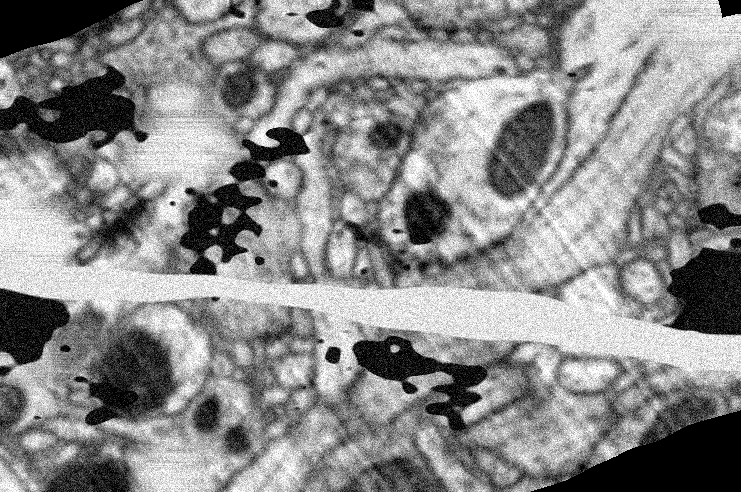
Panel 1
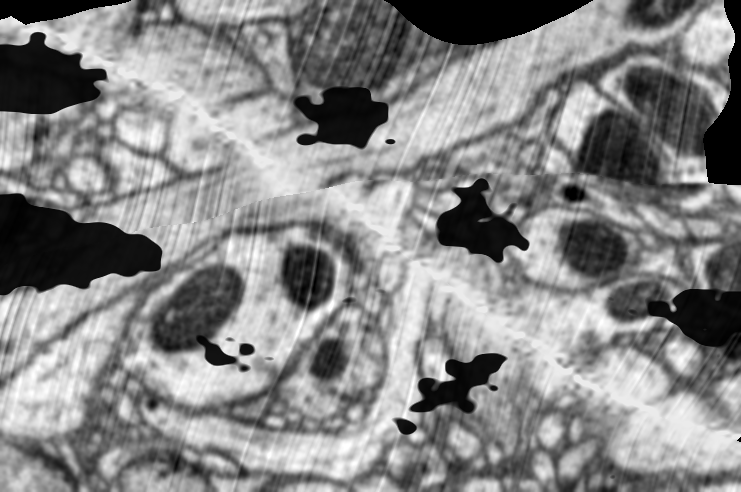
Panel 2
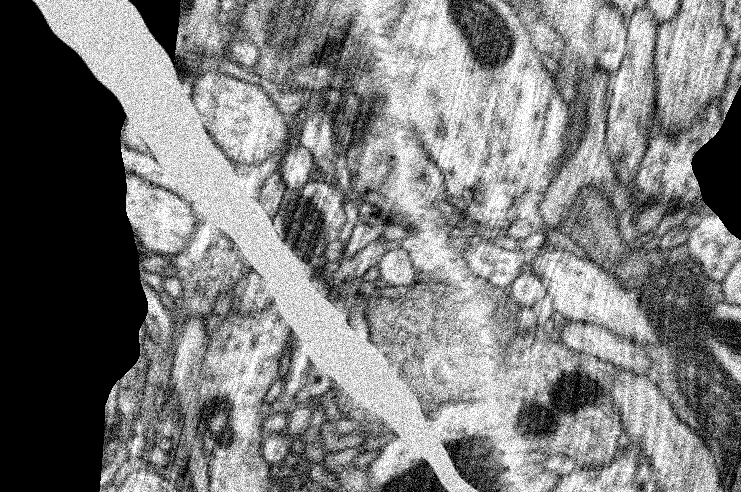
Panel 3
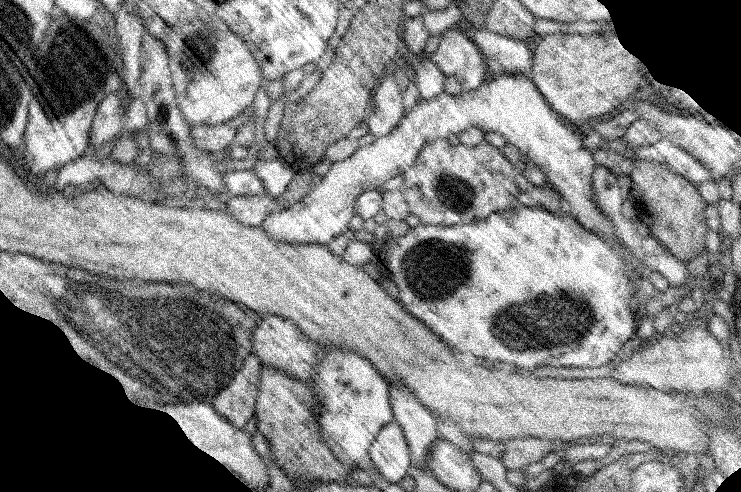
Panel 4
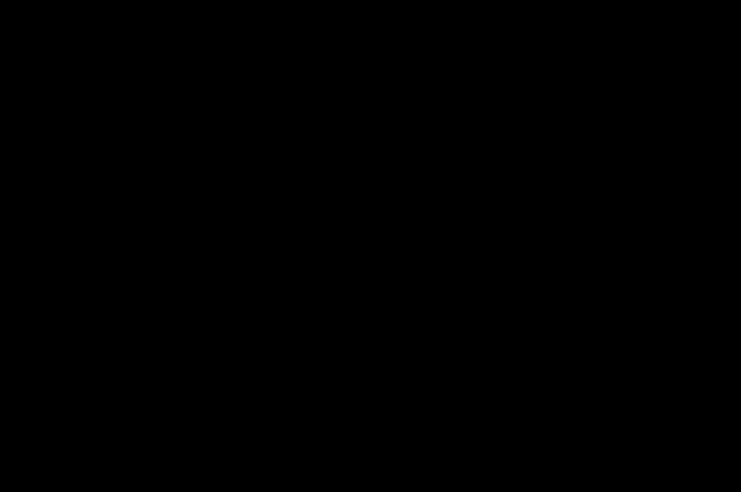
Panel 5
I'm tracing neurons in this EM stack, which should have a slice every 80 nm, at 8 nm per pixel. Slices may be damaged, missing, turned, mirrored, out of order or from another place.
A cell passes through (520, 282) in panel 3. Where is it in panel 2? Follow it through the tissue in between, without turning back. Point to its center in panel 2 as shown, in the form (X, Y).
(444, 204)

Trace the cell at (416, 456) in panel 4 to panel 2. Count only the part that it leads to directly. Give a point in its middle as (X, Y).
(132, 173)

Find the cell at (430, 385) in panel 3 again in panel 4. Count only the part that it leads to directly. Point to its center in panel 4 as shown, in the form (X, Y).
(336, 104)

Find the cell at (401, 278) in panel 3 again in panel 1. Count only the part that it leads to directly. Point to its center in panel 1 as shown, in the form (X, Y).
(282, 178)

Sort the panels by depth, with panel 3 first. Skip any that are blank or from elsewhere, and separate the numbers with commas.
3, 1, 2, 4

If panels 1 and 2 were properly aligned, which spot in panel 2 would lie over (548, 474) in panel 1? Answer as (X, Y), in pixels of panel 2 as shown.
(172, 27)

